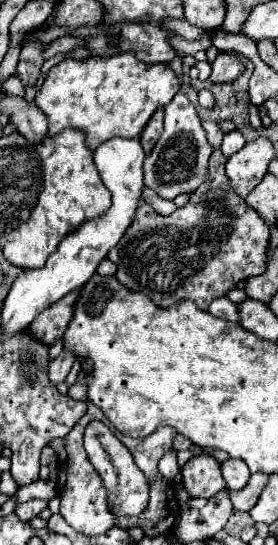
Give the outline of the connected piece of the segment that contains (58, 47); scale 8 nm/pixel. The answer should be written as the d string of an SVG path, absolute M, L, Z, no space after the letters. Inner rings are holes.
M67 35L55 40L51 45L45 47L43 58L47 60L55 54L64 53L76 47L86 48L86 42L82 39L77 39L74 36Z

